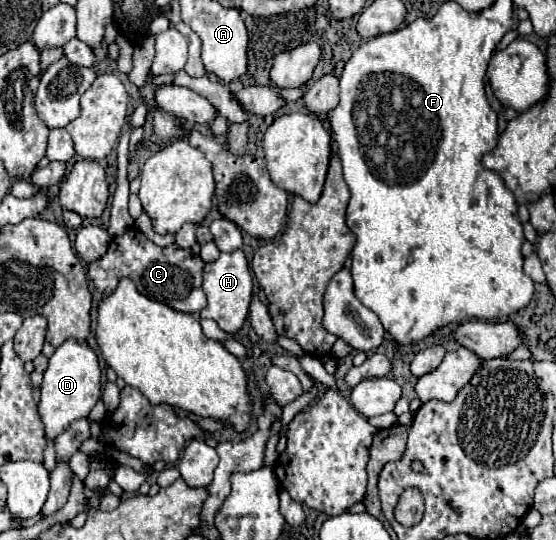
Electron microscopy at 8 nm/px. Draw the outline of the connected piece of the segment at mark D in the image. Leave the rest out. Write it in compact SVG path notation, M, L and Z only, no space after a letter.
M67 339L63 345L55 349L55 353L49 359L49 367L43 375L39 415L45 425L47 439L53 439L59 433L63 433L71 421L87 417L99 399L101 399L101 367L95 351L89 347L87 341Z

